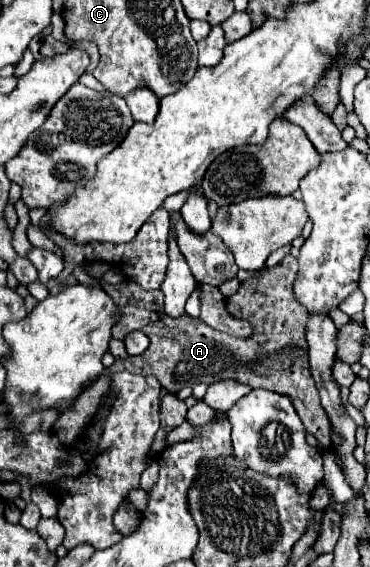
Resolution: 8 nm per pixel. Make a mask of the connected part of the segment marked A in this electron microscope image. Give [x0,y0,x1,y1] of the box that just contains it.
[121,254,331,450]

